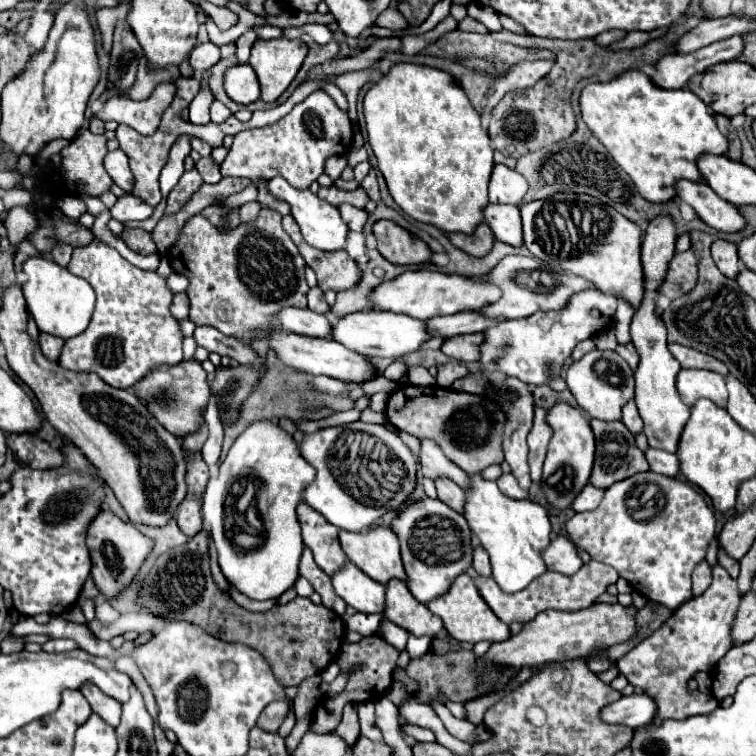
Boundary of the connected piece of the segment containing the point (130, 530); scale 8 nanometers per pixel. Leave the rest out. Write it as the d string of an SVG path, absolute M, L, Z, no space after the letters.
M100 509L100 513L90 523L86 545L90 551L90 559L92 559L90 573L94 577L96 587L106 597L116 597L122 591L122 587L126 587L132 581L132 577L138 573L140 565L152 551L152 541L146 535L142 535L134 525L118 519L108 509Z

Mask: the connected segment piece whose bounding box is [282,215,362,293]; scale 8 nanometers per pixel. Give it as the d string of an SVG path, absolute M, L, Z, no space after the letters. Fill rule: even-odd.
M290 215L282 217L282 227L296 243L306 265L314 269L318 277L318 287L322 291L328 291L328 289L336 293L346 291L346 289L352 289L360 281L362 269L346 251L328 253L328 251L316 251L316 247L308 247L308 243L300 239L300 229L296 227L296 221Z

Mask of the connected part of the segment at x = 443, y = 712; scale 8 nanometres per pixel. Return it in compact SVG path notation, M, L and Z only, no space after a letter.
M432 703L432 709L436 711L436 715L442 719L444 727L448 729L450 735L454 735L456 739L462 739L462 741L468 741L472 739L472 733L474 733L474 725L470 721L462 721L462 719L456 719L446 707L440 707L440 703Z

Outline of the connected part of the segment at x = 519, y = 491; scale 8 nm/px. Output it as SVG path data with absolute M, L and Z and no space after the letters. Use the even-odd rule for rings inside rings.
M502 475L496 483L498 483L498 487L500 487L500 491L502 491L504 495L508 495L508 497L512 497L512 499L528 499L528 491L524 491L524 489L518 485L518 481L516 481L514 475Z

